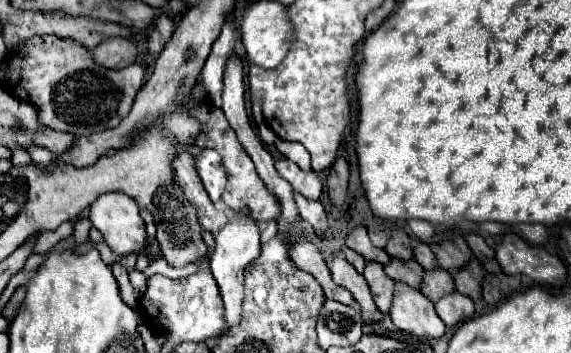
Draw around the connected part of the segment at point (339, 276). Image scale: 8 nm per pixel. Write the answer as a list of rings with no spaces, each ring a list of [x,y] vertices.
[[[330,257],[328,259],[328,269],[332,273],[334,283],[352,293],[352,297],[360,305],[360,313],[362,313],[364,323],[374,323],[374,313],[378,309],[376,309],[376,303],[372,299],[372,293],[370,293],[370,287],[366,283],[366,279],[346,259]]]

